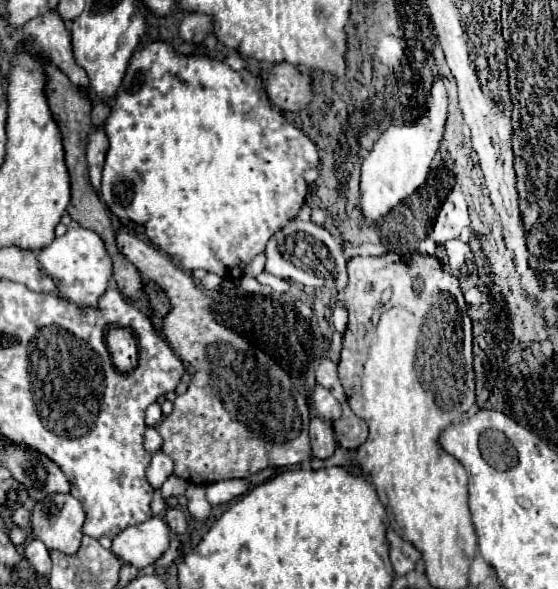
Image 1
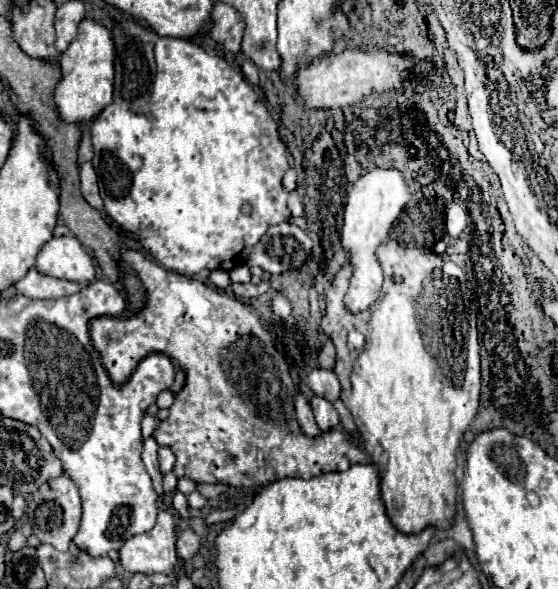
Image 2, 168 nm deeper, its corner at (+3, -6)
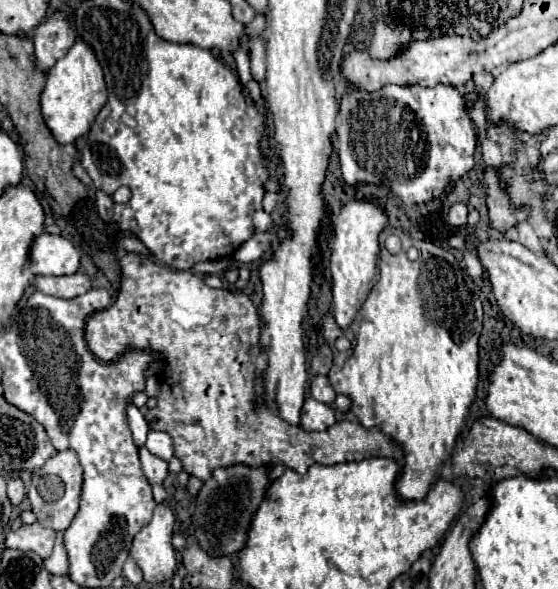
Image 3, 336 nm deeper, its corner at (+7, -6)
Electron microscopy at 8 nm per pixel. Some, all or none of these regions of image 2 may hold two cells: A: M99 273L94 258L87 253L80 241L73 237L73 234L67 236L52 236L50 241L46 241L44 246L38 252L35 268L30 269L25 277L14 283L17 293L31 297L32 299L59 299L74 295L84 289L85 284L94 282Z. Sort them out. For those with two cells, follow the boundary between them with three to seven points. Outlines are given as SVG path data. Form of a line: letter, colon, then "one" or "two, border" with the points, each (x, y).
A: two, border (34, 268), (49, 276), (56, 276), (84, 284)

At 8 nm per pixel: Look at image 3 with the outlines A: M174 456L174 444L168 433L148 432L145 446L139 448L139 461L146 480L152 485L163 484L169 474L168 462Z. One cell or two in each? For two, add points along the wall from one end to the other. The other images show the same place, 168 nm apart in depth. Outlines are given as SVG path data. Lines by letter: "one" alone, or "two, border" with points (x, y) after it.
A: two, border (144, 446), (156, 455), (167, 462)

